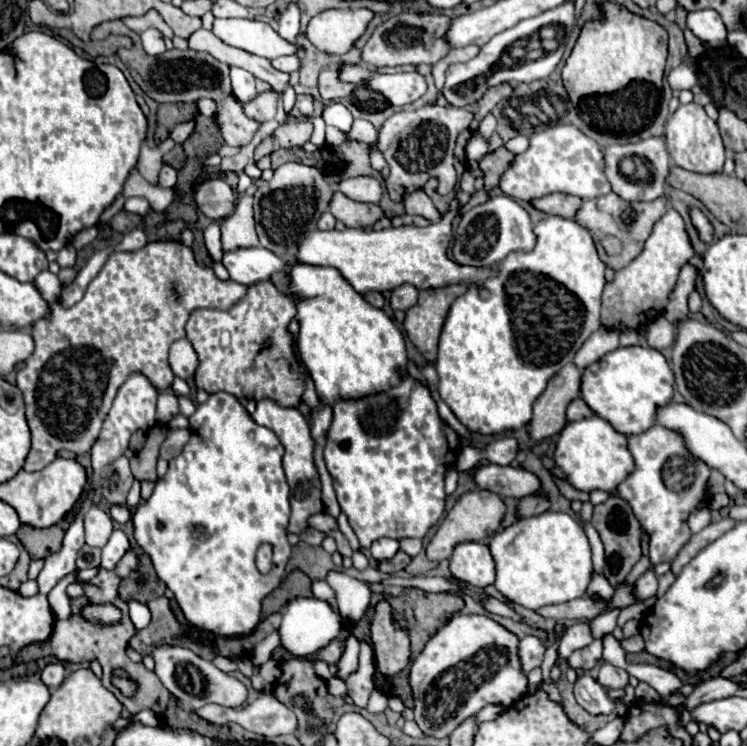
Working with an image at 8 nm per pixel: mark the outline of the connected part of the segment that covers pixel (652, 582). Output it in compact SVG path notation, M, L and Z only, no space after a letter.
M646 570L636 582L634 582L634 596L638 598L638 600L648 600L648 598L652 598L654 594L656 594L656 590L658 590L658 578L656 578L656 574L652 572L652 570Z

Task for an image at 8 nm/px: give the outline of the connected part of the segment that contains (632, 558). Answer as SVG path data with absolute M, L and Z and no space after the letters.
M610 494L610 498L604 504L594 506L592 526L598 530L598 534L602 538L602 544L604 544L604 552L606 552L604 576L612 586L618 586L642 556L642 550L640 550L642 526L636 520L636 516L634 516L632 508L628 506L628 502L624 498L620 498L618 494Z

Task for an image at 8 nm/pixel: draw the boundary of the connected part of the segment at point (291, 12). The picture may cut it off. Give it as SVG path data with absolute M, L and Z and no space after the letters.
M290 2L290 4L286 4L286 8L280 16L278 34L282 38L286 38L288 42L294 42L298 32L300 32L300 8L296 6L296 2Z

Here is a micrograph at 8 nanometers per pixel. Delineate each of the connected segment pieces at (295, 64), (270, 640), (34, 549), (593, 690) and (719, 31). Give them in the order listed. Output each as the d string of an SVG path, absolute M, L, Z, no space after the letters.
M280 56L272 60L272 66L280 72L296 72L300 68L300 60L298 56Z
M274 631L256 645L251 658L253 665L256 667L260 667L262 664L267 662L271 658L272 652L279 645L279 633L278 631Z
M22 524L18 528L16 536L24 544L28 554L36 554L32 558L44 558L46 554L54 552L54 542L62 542L64 528L62 528L62 524L56 524L50 528L38 530L38 528L32 528L28 524Z
M582 676L574 682L574 694L576 702L590 714L626 714L626 704L622 700L610 700L606 688L588 676Z
M696 10L686 18L686 26L696 38L710 46L720 46L726 40L726 26L716 10Z

